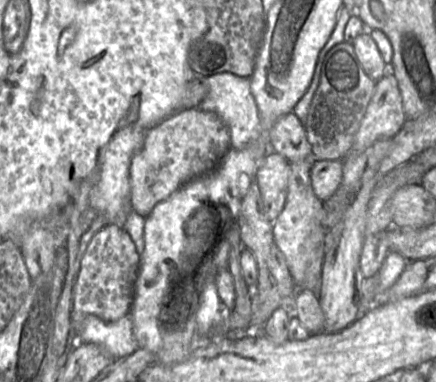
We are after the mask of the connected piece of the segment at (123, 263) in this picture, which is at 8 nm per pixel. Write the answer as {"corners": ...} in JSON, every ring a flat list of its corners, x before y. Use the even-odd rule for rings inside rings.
{"corners":[[107,225,93,236,81,260,74,292,71,322,75,344,80,342,79,334,86,316,94,315,106,322,114,322,130,312,139,266,140,255,129,233,122,227]]}

